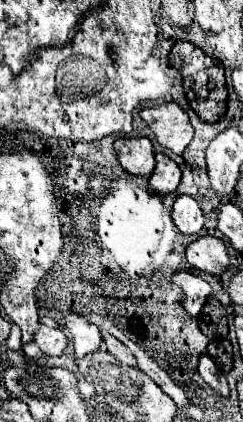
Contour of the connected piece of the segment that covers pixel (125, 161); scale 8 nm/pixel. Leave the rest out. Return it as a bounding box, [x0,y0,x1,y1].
[115,137,155,177]

